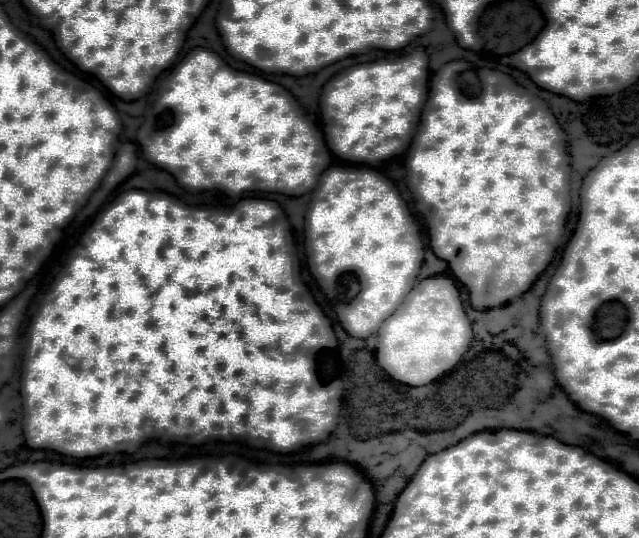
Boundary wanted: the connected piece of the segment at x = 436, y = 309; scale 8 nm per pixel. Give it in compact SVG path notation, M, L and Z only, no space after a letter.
M448 274L420 280L408 300L380 326L378 364L398 382L424 386L450 372L472 342L472 322L464 310L456 282Z

